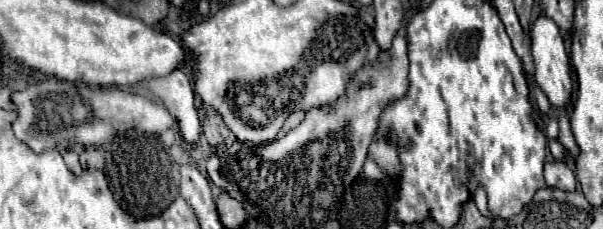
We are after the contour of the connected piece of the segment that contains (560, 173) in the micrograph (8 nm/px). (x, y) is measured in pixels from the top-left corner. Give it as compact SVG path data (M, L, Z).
M559 160L545 164L545 182L547 182L547 186L561 188L561 190L575 190L577 188L577 180L575 180L573 170L565 162L559 162Z

